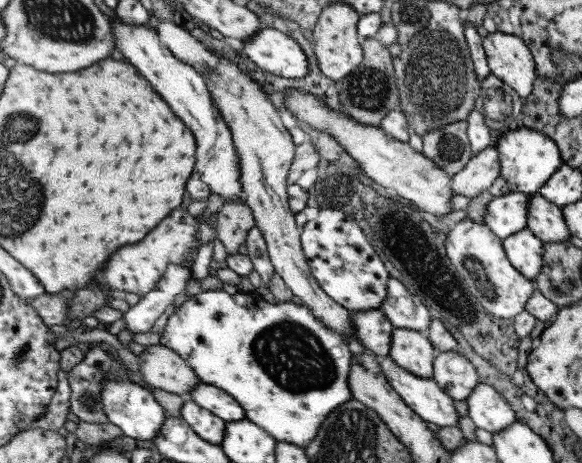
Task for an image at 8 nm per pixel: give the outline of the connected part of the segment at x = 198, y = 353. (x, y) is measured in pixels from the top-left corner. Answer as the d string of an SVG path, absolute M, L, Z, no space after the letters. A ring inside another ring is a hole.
M221 290L201 291L194 295L189 295L187 300L175 308L175 311L167 317L158 344L173 350L175 354L181 356L185 363L193 369L193 373L199 377L201 383L215 386L233 397L233 400L237 401L237 404L245 411L245 418L262 428L276 442L287 442L299 447L309 444L315 438L321 422L325 420L325 414L329 414L337 406L352 399L349 385L347 385L347 374L349 374L349 364L351 364L350 360L352 358L348 346L337 332L325 328L309 312L309 308L305 304L297 305L290 300L287 302L268 303L259 298L257 294L250 296L249 292L237 292L231 295Z

